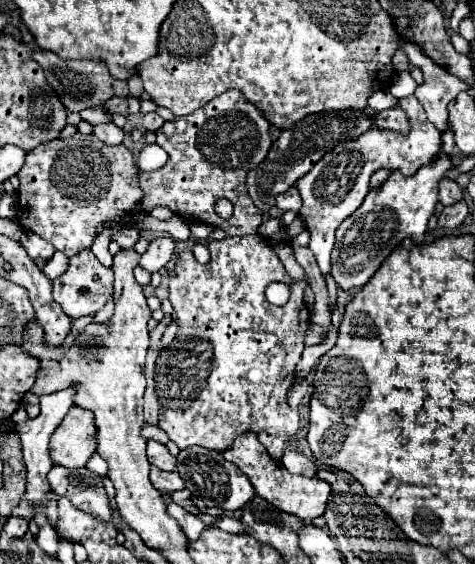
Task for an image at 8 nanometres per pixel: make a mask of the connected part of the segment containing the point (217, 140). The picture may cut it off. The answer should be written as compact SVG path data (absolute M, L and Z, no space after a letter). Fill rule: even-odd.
M237 89L225 91L189 115L165 121L157 131L157 145L169 153L169 161L157 171L139 173L143 211L153 209L155 205L165 205L175 215L215 225L229 237L257 233L257 227L263 223L263 213L251 201L245 177L267 157L269 147L273 145L269 127L271 123L265 119L263 111L247 101ZM221 197L229 199L235 207L233 217L227 221L213 209L213 203Z

